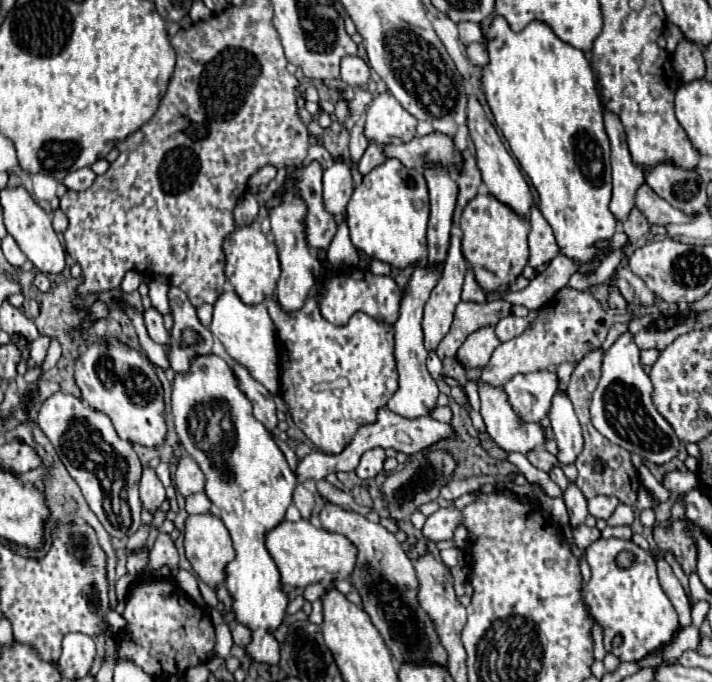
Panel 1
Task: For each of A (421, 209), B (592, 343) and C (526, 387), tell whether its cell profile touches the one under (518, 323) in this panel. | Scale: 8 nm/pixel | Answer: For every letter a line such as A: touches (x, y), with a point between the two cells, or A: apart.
A: apart
B: touches (523, 330)
C: apart

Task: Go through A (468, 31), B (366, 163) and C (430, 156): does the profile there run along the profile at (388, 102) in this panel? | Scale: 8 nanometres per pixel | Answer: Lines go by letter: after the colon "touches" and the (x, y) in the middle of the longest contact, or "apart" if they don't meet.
A: apart
B: touches (377, 143)
C: touches (399, 143)

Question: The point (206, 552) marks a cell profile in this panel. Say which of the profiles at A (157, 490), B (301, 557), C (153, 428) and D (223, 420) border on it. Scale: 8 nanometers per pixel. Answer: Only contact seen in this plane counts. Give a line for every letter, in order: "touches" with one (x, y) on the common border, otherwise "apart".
A: apart
B: apart
C: apart
D: touches (230, 540)

